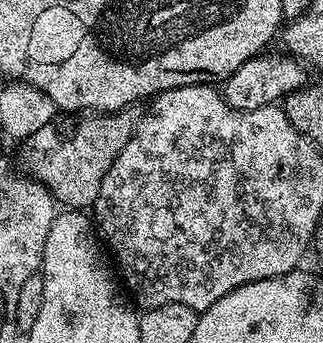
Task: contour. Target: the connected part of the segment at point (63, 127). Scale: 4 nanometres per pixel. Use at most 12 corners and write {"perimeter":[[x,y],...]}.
{"perimeter":[[133,110],[58,115],[20,167],[69,210],[92,209],[138,123]]}

